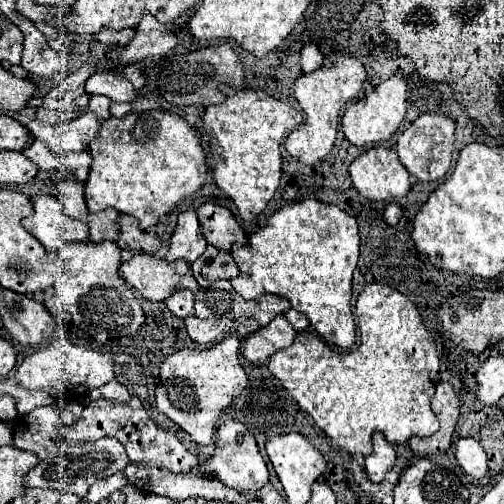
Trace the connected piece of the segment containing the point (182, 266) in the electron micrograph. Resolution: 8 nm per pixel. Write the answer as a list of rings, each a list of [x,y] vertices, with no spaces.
[[[137,252],[131,260],[121,264],[121,276],[133,288],[137,288],[143,298],[163,302],[173,292],[183,288],[197,292],[199,284],[193,280],[191,266],[185,260],[167,262],[145,252]]]

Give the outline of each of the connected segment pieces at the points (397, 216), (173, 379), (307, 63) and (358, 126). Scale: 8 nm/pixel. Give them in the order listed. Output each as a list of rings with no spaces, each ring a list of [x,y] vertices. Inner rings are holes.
[[[387,204],[384,212],[383,219],[390,226],[395,226],[399,223],[399,220],[403,218],[403,210],[399,208],[397,204]]]
[[[227,336],[213,348],[177,350],[165,358],[155,392],[157,410],[179,424],[197,444],[211,444],[223,408],[227,408],[245,386],[247,376],[239,364],[239,340],[235,336]]]
[[[305,44],[301,50],[301,66],[303,72],[313,72],[315,68],[319,68],[323,64],[323,54],[319,52],[319,48],[315,44]]]
[[[395,74],[389,80],[381,82],[371,94],[347,106],[341,118],[343,134],[353,146],[365,146],[365,144],[389,140],[401,126],[405,112],[407,112],[407,84],[401,74]]]

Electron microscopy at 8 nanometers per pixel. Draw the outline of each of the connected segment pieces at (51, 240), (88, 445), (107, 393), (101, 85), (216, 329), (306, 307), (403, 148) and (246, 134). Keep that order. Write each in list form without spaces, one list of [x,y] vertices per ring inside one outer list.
[[[39,196],[33,202],[35,214],[23,218],[25,230],[35,236],[47,250],[57,250],[67,242],[87,242],[89,228],[63,212],[63,204],[55,196]]]
[[[43,406],[33,410],[27,416],[19,416],[13,426],[13,438],[15,446],[19,450],[33,452],[39,458],[39,464],[27,472],[23,478],[23,486],[39,486],[39,488],[51,488],[59,492],[70,492],[83,499],[95,480],[101,476],[115,474],[129,464],[127,452],[123,444],[115,438],[101,438],[95,442],[67,442],[59,430],[53,426],[53,406]]]
[[[111,380],[109,384],[105,384],[103,388],[101,388],[101,394],[103,394],[103,398],[107,398],[107,400],[119,400],[119,402],[127,402],[129,404],[129,400],[133,398],[133,392],[125,386],[125,384],[121,384],[121,382],[117,382],[117,380]]]
[[[99,70],[87,80],[85,92],[107,96],[113,102],[133,102],[139,96],[139,92],[133,88],[133,84],[127,78],[115,76],[113,72],[107,70]]]
[[[197,316],[185,318],[185,328],[191,340],[197,344],[211,344],[223,336],[223,328],[215,320],[201,320]]]
[[[319,200],[295,202],[275,212],[269,222],[249,238],[247,248],[245,244],[233,244],[231,252],[241,270],[241,274],[233,278],[231,284],[245,300],[257,298],[261,294],[283,296],[297,312],[309,318],[325,342],[339,348],[349,348],[355,344],[355,320],[351,305],[353,272],[359,260],[359,230],[355,218],[345,214],[341,208],[323,204]]]
[[[423,114],[419,116],[397,140],[397,156],[401,164],[421,182],[441,180],[449,168],[451,168],[451,156],[453,156],[453,132],[455,124],[451,118],[443,114]]]
[[[223,86],[223,92],[227,100],[217,106],[207,106],[203,114],[205,132],[223,148],[221,160],[213,162],[213,180],[235,202],[241,218],[251,222],[261,214],[279,186],[281,140],[303,122],[303,116],[263,90],[235,90]]]

